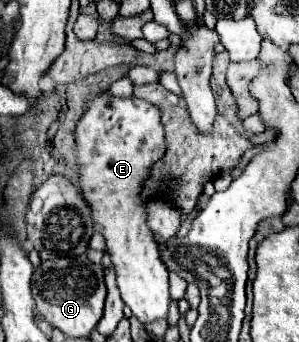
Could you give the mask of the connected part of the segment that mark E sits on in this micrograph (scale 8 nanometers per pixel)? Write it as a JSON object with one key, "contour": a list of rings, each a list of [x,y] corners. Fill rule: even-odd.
{"contour":[[[100,93],[90,99],[76,125],[76,155],[84,199],[90,205],[92,219],[100,227],[106,239],[106,249],[112,255],[122,301],[142,325],[158,319],[166,321],[172,303],[168,269],[160,261],[158,245],[146,227],[144,203],[138,197],[148,167],[164,153],[164,147],[160,111],[144,99],[118,99]]]}

